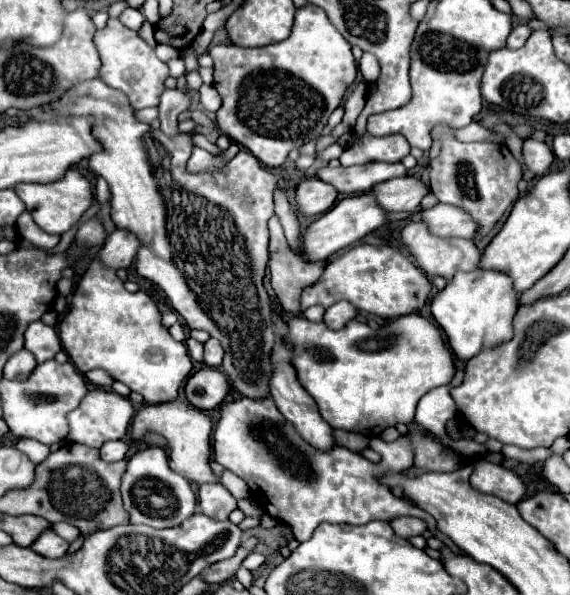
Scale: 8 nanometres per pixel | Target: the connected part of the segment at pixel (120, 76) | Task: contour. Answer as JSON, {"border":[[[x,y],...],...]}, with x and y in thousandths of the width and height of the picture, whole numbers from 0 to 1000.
{"border":[[[193,30],[179,50],[168,50],[165,74],[179,101],[175,134],[182,134],[196,148],[214,151],[235,185],[277,178],[277,165],[288,151],[288,131],[295,128],[295,111],[277,101],[270,81],[263,81],[235,50],[225,50],[204,30]]]}

